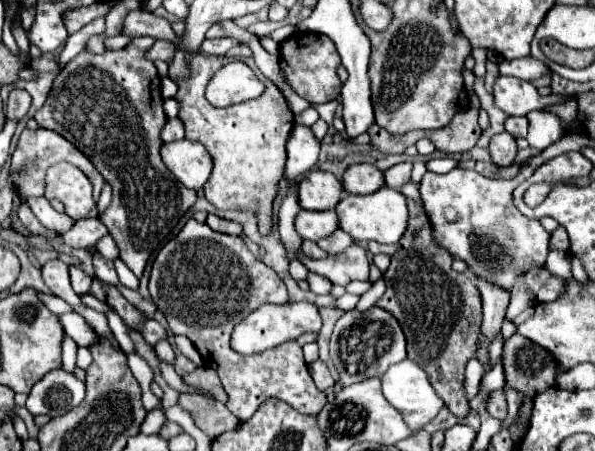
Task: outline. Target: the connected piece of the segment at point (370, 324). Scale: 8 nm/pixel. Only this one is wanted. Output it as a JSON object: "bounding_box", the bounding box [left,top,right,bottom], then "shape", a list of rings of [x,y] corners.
{"bounding_box":[331,307,405,393],"shape":[[[371,307],[363,313],[347,311],[337,321],[331,335],[331,359],[339,371],[339,379],[335,381],[335,393],[369,377],[381,377],[389,369],[389,365],[399,363],[405,357],[405,335],[391,313],[379,307]]]}

